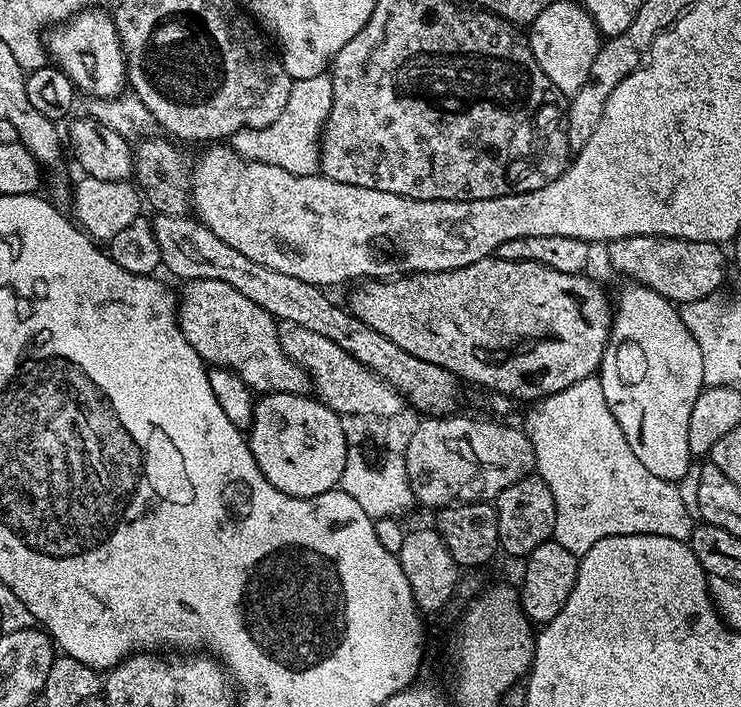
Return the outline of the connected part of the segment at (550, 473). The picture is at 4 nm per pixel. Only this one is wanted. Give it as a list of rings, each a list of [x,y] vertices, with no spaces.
[[[597,375],[588,376],[581,382],[576,382],[574,386],[567,387],[564,391],[559,391],[558,394],[547,396],[531,408],[533,409],[526,418],[524,428],[531,439],[531,445],[534,446],[535,471],[540,479],[546,482],[546,486],[550,489],[550,494],[554,497],[555,522],[553,539],[556,544],[565,547],[566,550],[569,550],[579,558],[584,556],[594,546],[595,542],[600,542],[602,538],[606,537],[650,534],[651,536],[666,536],[685,542],[691,539],[694,518],[692,520],[690,516],[690,514],[692,515],[691,509],[689,508],[688,510],[683,496],[677,489],[679,487],[673,481],[658,478],[656,474],[651,474],[650,470],[646,469],[645,464],[635,457],[633,450],[630,449],[630,444],[626,441],[626,436],[622,433],[621,424],[614,418],[614,414],[610,412],[610,406],[607,405],[606,398],[603,395],[602,382]]]

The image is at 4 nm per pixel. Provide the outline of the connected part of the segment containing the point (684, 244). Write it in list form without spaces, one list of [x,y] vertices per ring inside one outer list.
[[[631,236],[618,238],[607,245],[608,260],[616,272],[629,276],[629,281],[662,294],[673,304],[689,304],[715,296],[724,284],[724,248],[710,242],[690,242],[665,236]]]

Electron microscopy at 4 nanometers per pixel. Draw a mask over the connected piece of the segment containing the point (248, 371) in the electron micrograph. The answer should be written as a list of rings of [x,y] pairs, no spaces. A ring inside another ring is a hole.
[[[189,280],[178,292],[180,329],[194,350],[212,368],[228,368],[256,394],[309,395],[313,391],[308,371],[284,353],[282,328],[258,302],[238,294],[234,286],[217,280]]]

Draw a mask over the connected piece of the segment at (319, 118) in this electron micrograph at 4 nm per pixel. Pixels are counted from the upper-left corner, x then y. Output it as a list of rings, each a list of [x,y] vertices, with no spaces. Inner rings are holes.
[[[325,74],[314,78],[302,78],[295,81],[290,90],[290,98],[286,98],[286,110],[270,122],[265,128],[243,128],[231,137],[231,147],[239,156],[246,160],[257,160],[270,166],[282,166],[282,170],[290,170],[290,174],[299,176],[314,176],[320,172],[320,137],[324,134],[324,124],[328,121],[332,105],[332,77]]]

